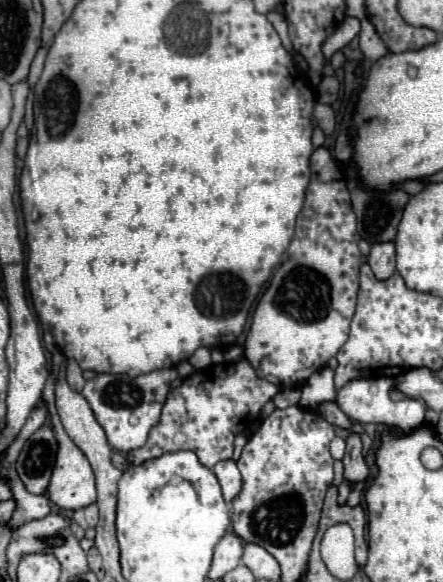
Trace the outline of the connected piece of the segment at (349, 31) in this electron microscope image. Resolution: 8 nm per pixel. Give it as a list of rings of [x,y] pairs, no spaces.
[[[346,18],[342,22],[342,26],[324,42],[322,46],[322,52],[324,52],[324,58],[330,58],[334,52],[338,52],[344,44],[348,44],[356,34],[360,32],[360,20],[358,18]]]

